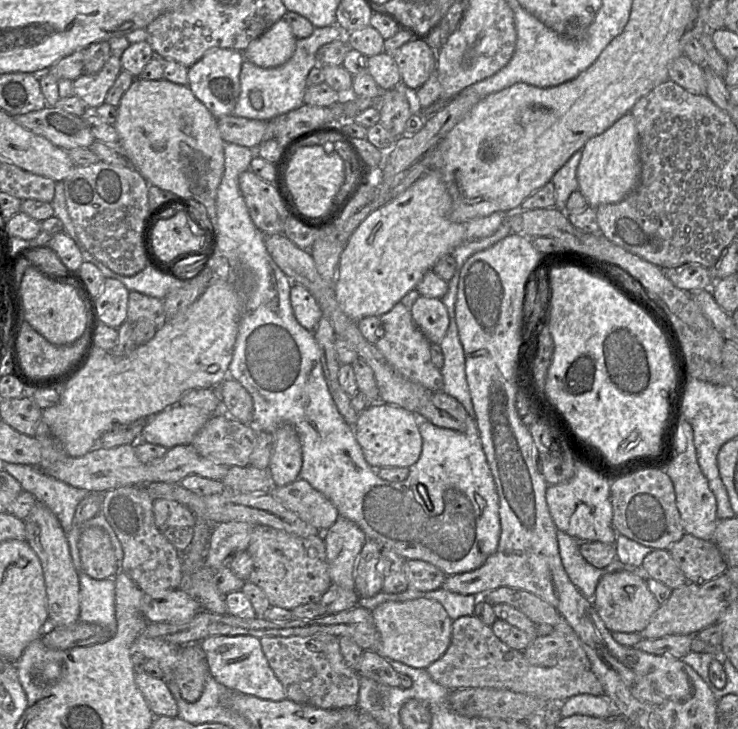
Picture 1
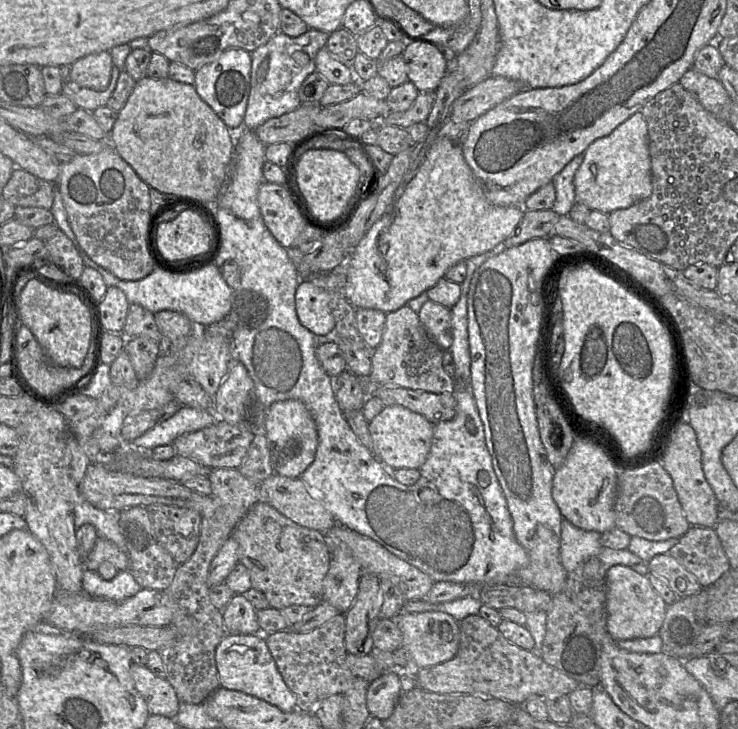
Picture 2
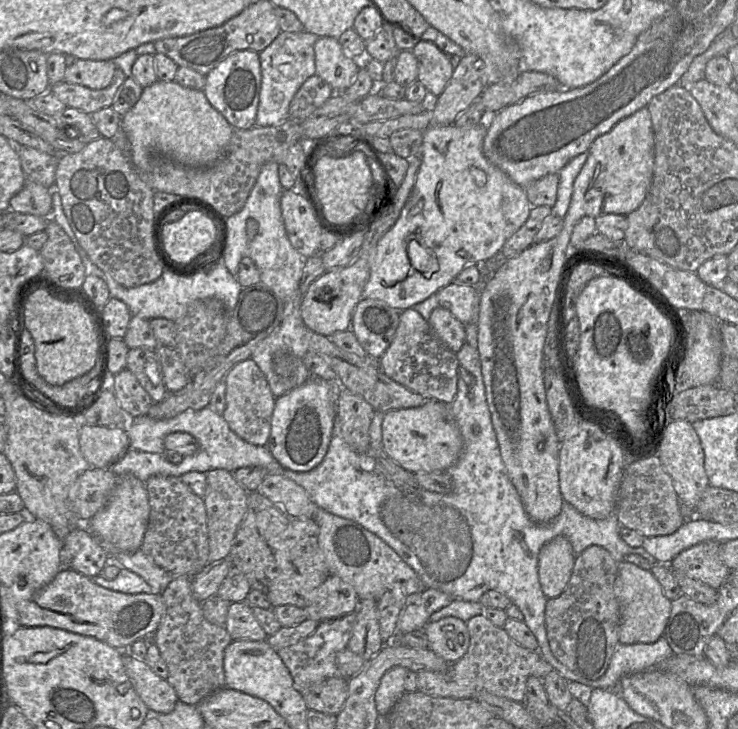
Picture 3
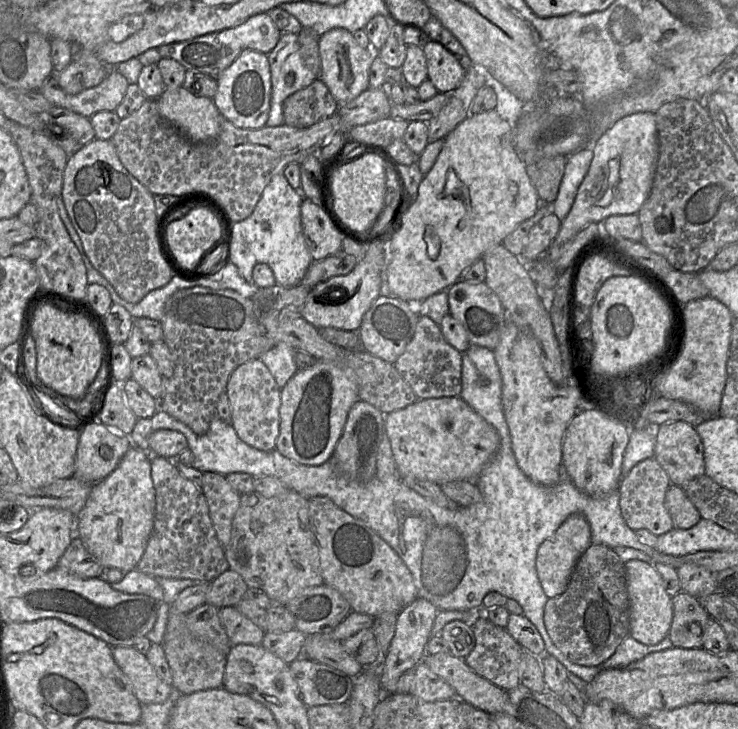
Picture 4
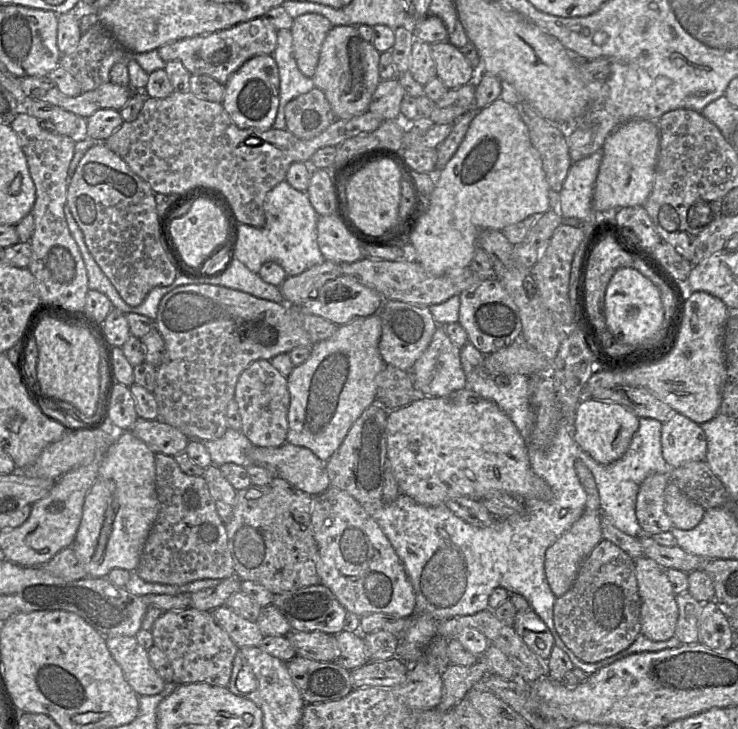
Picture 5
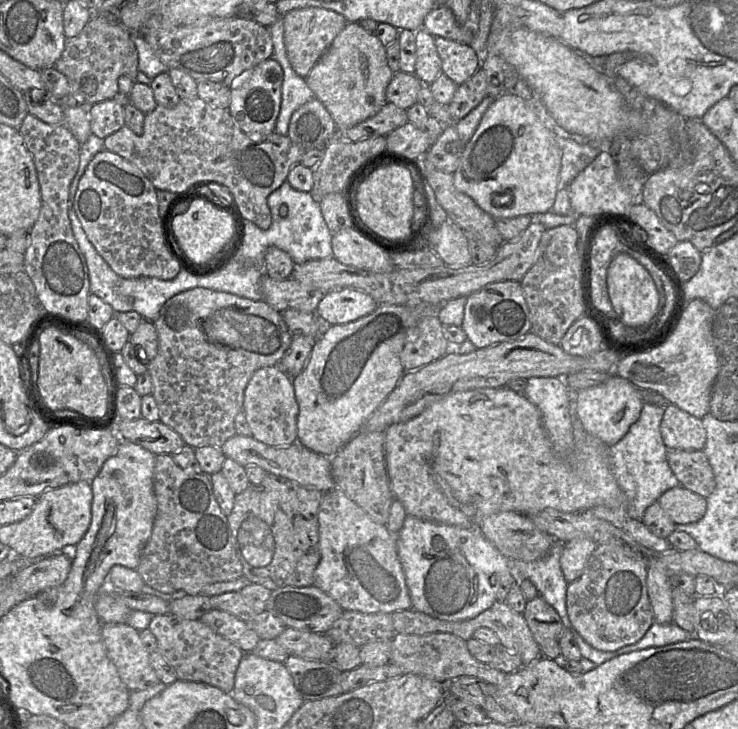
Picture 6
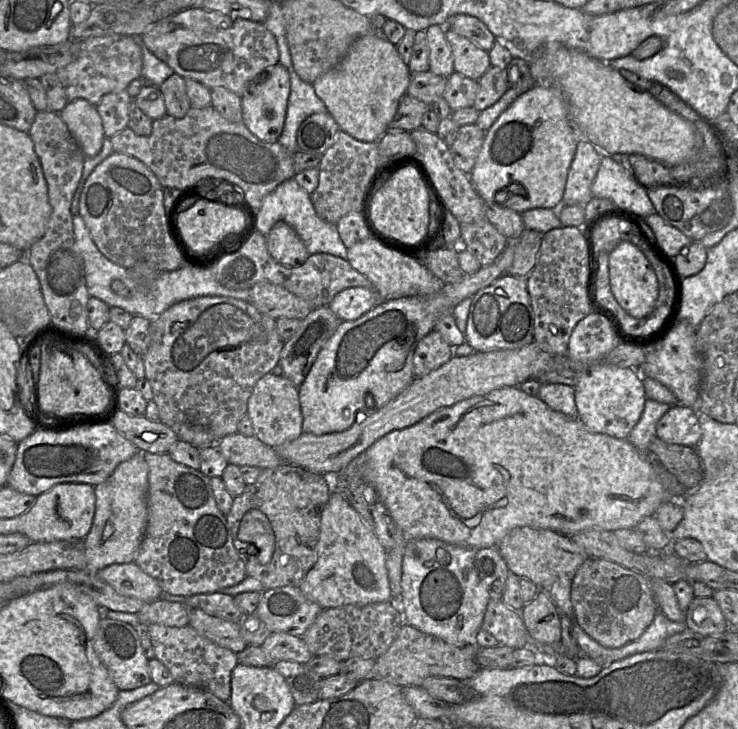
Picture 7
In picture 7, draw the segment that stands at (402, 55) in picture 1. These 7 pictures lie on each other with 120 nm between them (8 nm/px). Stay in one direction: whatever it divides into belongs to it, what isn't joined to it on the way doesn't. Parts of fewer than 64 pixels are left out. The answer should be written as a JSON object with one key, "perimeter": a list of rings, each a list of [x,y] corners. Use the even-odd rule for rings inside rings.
{"perimeter":[[[450,29],[446,30],[445,37],[452,50],[456,73],[472,80],[479,80],[491,67],[489,51]]]}

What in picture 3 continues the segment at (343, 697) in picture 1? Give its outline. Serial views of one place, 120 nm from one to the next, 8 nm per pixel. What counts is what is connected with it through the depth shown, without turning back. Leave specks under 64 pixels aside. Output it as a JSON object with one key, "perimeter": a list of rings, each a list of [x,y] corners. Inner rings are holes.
{"perimeter":[[[355,613],[322,621],[311,635],[294,645],[277,651],[283,663],[288,668],[293,683],[299,692],[302,693],[309,686],[324,679],[341,676],[336,664],[336,655],[341,650],[348,648],[354,622]]]}

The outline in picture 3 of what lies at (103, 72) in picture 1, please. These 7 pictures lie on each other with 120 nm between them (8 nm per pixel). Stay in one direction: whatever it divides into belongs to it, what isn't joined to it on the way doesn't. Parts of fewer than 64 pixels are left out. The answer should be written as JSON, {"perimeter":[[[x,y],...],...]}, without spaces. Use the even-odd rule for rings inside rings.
{"perimeter":[[[116,68],[111,84],[104,89],[93,90],[63,81],[50,85],[49,91],[64,103],[66,107],[92,114],[103,108],[111,107],[125,78],[124,73]]]}

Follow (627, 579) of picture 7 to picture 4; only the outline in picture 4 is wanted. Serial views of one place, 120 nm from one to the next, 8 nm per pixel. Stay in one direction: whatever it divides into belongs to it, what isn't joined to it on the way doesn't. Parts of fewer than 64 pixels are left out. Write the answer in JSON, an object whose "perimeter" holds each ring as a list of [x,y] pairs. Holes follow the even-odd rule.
{"perimeter":[[[592,543],[585,552],[580,556],[576,563],[574,572],[571,576],[569,585],[566,591],[558,597],[549,598],[544,610],[544,623],[547,632],[556,645],[556,647],[573,663],[586,667],[598,666],[608,660],[616,651],[617,647],[621,644],[623,639],[629,635],[630,631],[630,601],[627,592],[627,576],[624,562],[617,555],[617,553],[610,547],[604,544]]]}

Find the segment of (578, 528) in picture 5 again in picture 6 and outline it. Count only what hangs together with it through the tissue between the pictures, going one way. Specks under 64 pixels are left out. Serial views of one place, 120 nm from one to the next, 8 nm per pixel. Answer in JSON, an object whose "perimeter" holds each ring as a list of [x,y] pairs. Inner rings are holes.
{"perimeter":[[[575,538],[564,543],[560,565],[568,583],[579,578],[588,558],[597,546],[595,542],[587,538]]]}

